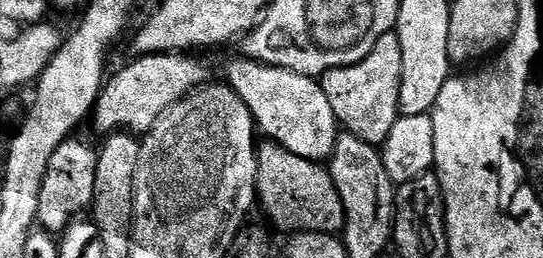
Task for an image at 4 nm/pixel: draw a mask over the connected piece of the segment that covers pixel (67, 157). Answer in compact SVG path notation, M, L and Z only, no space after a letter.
M78 136L66 139L53 153L48 172L41 186L38 222L45 233L61 236L70 223L94 204L96 196L97 166L99 153Z

